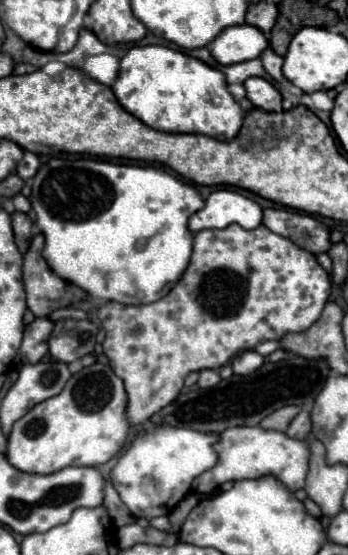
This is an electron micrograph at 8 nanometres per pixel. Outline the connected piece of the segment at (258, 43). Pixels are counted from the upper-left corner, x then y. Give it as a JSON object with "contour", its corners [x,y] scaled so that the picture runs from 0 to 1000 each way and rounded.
{"contour":[[[693,43],[693,47],[658,47],[647,50],[606,83],[606,97],[629,115],[675,115],[675,112],[710,112],[721,105],[744,105],[756,90],[767,90],[773,76],[761,61],[721,47],[721,43]]]}

